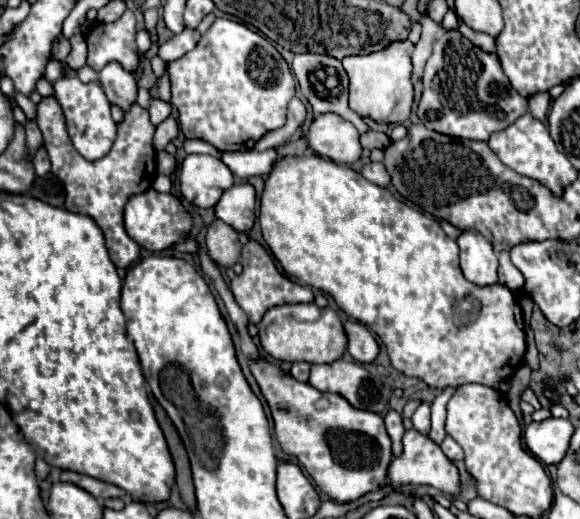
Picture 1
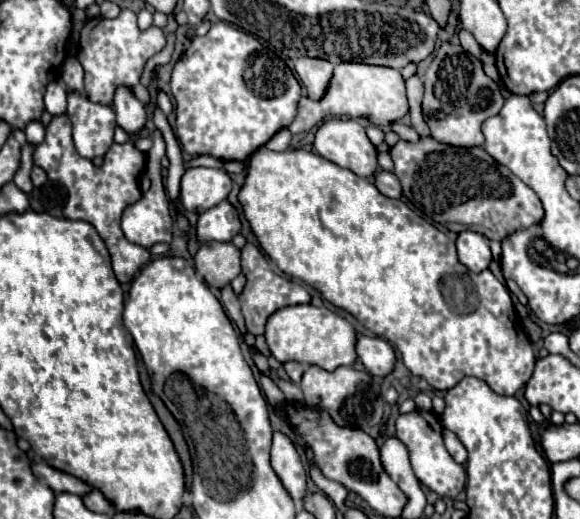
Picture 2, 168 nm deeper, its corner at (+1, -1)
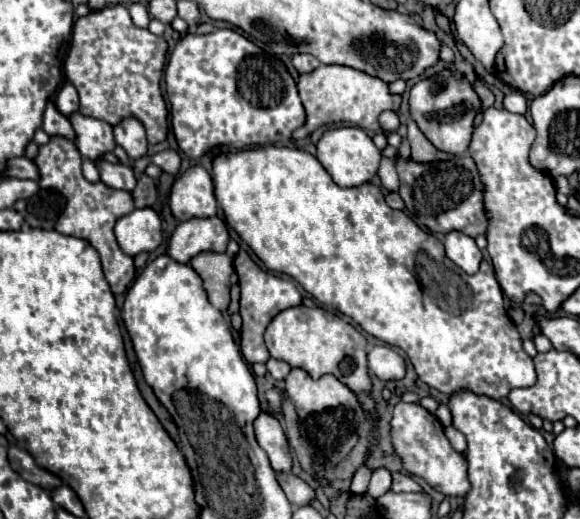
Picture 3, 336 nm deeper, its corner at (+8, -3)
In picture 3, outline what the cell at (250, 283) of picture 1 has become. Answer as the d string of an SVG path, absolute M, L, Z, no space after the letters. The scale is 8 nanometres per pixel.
M240 251L234 257L234 269L238 273L238 285L240 285L240 315L242 315L242 355L246 357L248 363L266 363L270 359L270 353L264 345L262 333L266 329L266 325L270 323L272 317L276 317L280 311L288 309L288 307L296 307L302 303L302 295L296 289L296 285L292 281L280 279L274 273L268 273L264 269L260 269L252 257L248 255L248 251Z

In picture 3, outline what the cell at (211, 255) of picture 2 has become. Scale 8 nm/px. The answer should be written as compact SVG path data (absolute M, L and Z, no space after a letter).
M204 251L204 255L196 255L190 265L204 281L210 303L220 311L226 311L230 303L230 275L234 273L232 259L226 253L216 255L214 251Z

